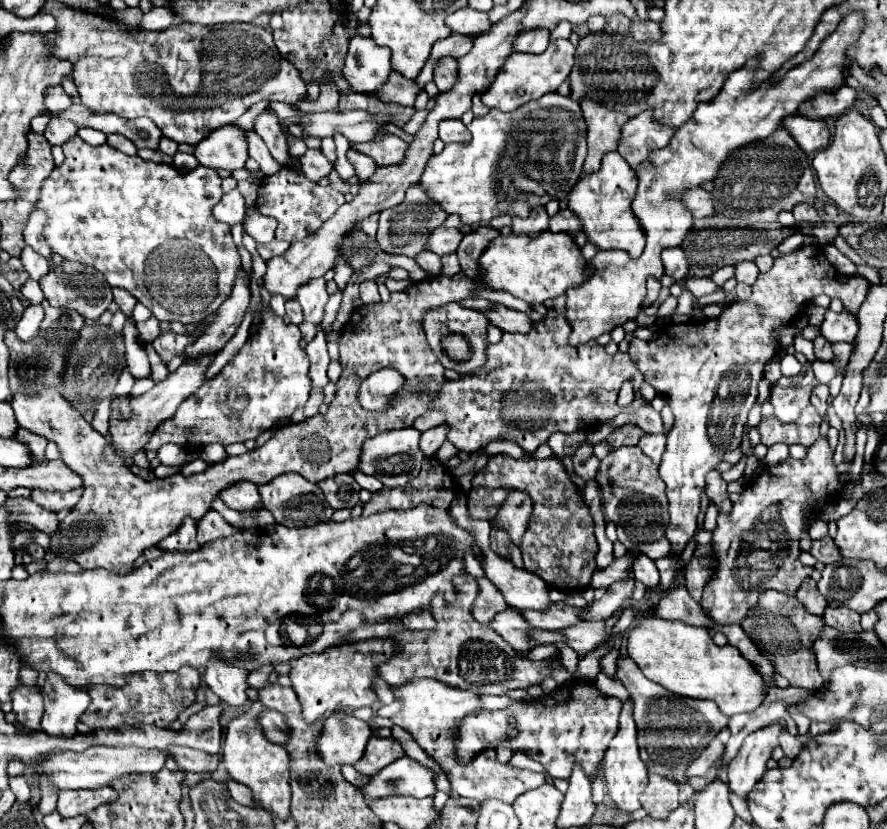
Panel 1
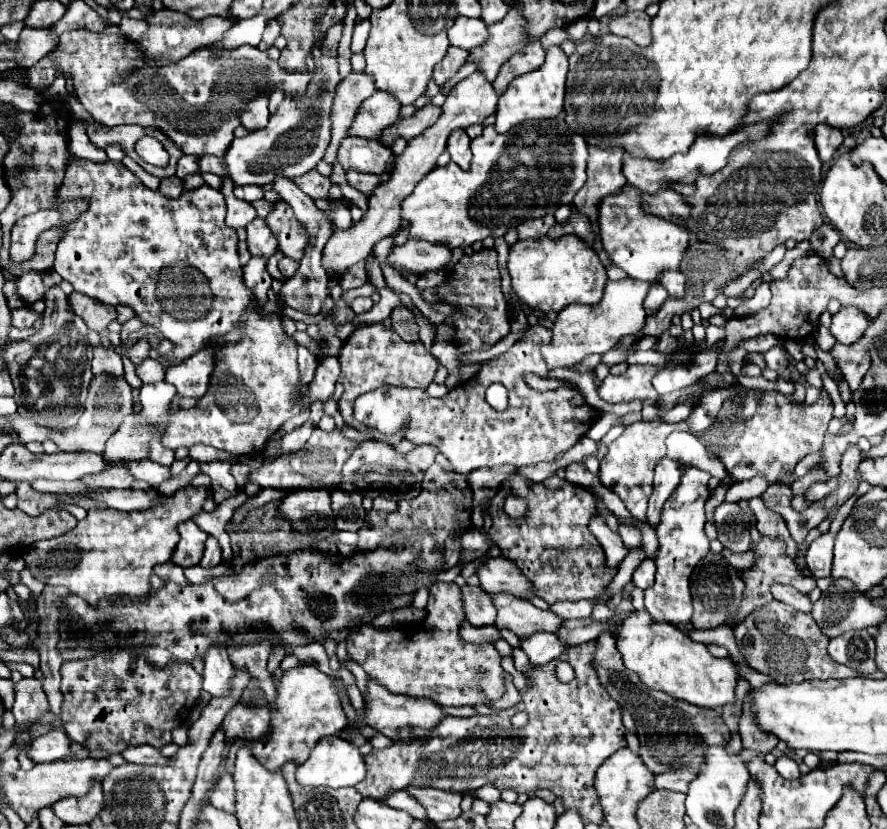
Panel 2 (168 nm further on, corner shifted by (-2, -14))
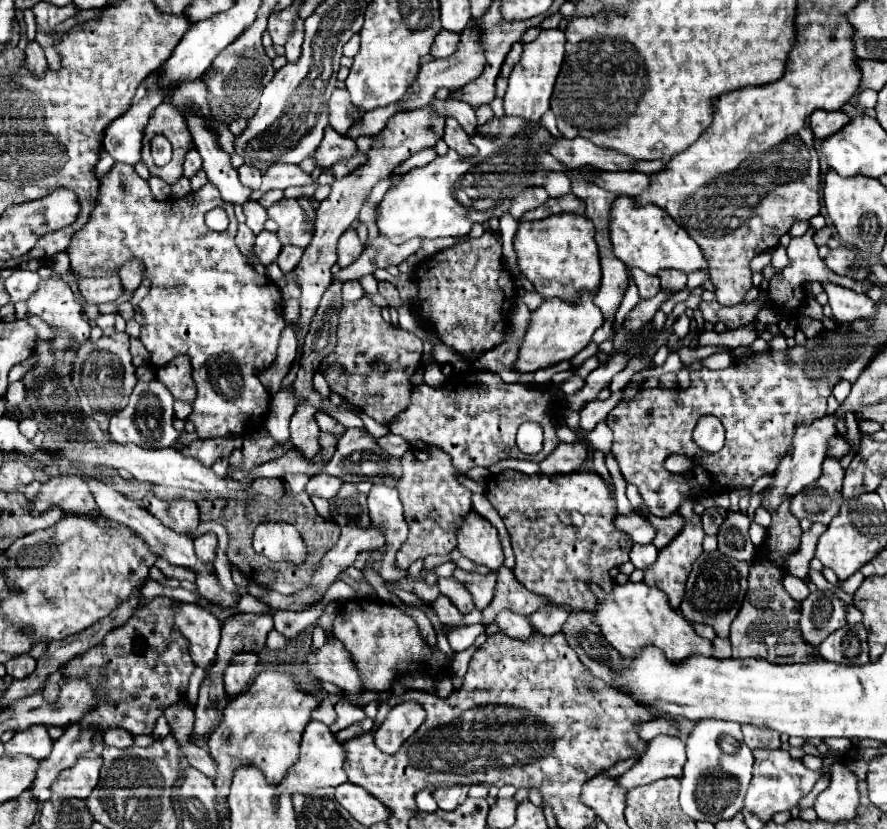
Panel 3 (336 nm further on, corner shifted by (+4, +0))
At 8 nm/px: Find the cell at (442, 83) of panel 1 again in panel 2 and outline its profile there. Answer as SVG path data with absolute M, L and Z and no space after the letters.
M450 46L444 60L440 64L436 64L436 70L434 70L436 84L442 88L460 70L460 66L466 62L466 58L468 58L468 50L460 50L460 48Z

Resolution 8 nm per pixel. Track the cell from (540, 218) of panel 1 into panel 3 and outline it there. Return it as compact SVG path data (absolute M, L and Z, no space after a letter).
M526 188L526 190L520 192L516 198L512 198L512 204L510 204L510 210L508 210L508 212L510 212L516 220L520 220L524 212L534 210L534 208L546 204L546 200L548 200L548 194L546 194L544 188Z

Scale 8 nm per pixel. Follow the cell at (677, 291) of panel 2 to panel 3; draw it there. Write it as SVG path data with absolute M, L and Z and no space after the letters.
M662 270L658 272L658 278L662 282L664 290L670 290L670 294L680 292L686 288L686 274L682 272L674 272L674 270Z

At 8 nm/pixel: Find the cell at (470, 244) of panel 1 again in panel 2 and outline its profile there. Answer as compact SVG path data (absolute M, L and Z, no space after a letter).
M482 248L480 252L474 252L470 256L464 254L454 266L452 286L456 294L448 296L446 302L454 304L458 312L452 314L446 322L456 326L456 338L464 342L464 352L488 350L510 332L510 312L504 294L500 294L502 290L498 272L498 252L494 248Z

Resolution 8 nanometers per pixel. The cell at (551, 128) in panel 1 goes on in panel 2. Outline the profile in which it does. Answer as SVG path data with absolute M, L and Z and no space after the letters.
M526 120L514 126L510 132L500 134L494 126L486 126L482 136L472 140L472 166L468 172L460 170L454 162L448 162L442 168L434 168L416 190L402 202L402 220L410 224L412 240L428 240L446 244L452 248L466 248L488 236L504 236L510 228L516 228L526 218L542 218L554 214L556 208L572 204L574 194L586 182L586 158L588 144L580 134L568 128L564 120Z

